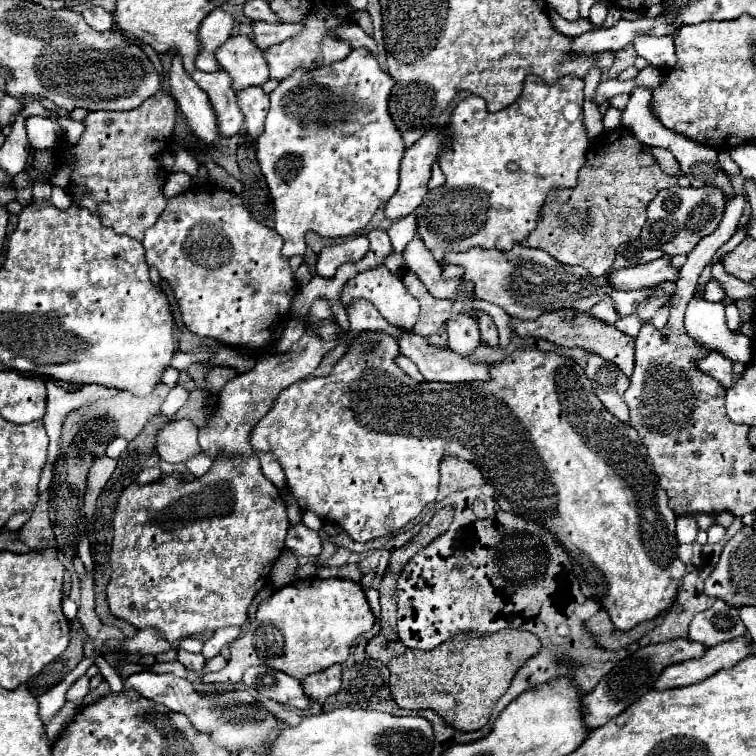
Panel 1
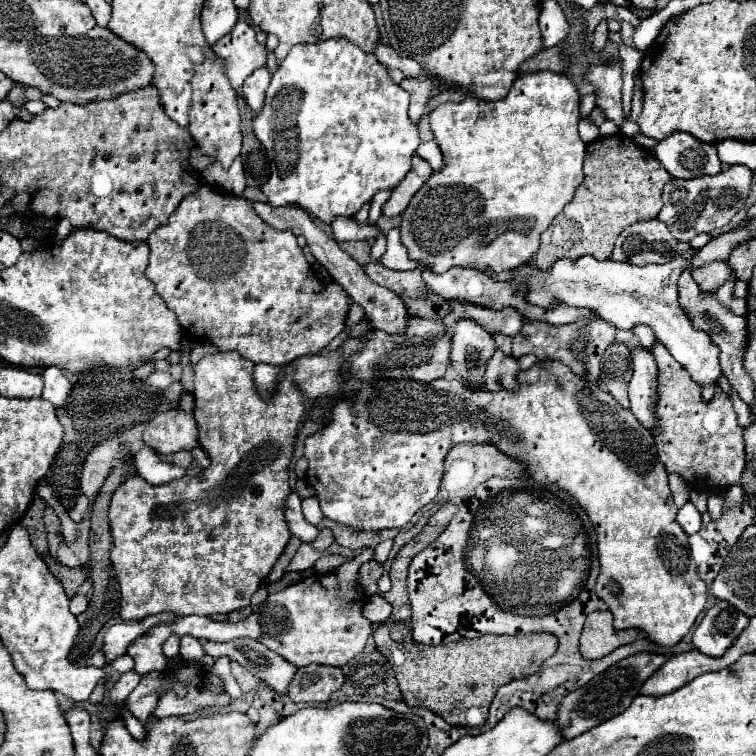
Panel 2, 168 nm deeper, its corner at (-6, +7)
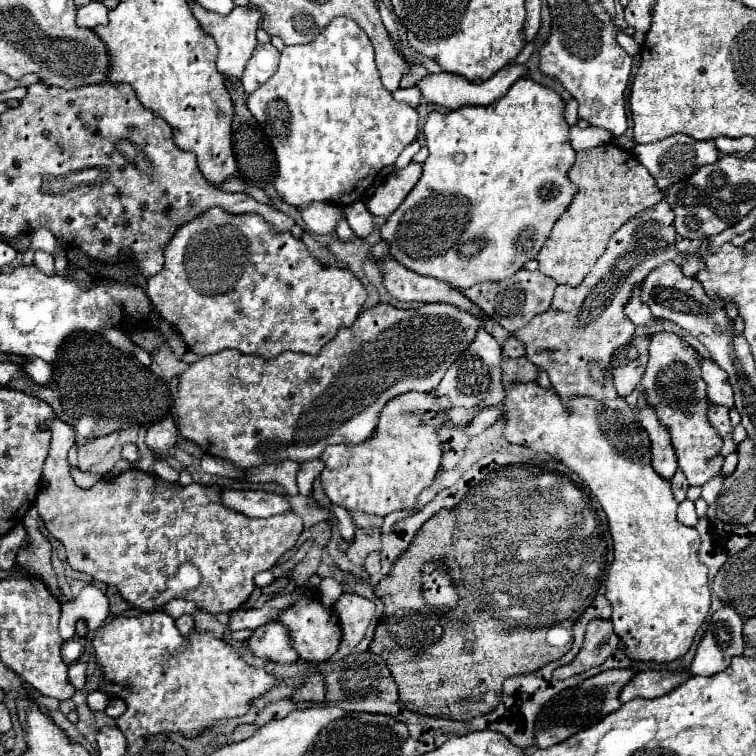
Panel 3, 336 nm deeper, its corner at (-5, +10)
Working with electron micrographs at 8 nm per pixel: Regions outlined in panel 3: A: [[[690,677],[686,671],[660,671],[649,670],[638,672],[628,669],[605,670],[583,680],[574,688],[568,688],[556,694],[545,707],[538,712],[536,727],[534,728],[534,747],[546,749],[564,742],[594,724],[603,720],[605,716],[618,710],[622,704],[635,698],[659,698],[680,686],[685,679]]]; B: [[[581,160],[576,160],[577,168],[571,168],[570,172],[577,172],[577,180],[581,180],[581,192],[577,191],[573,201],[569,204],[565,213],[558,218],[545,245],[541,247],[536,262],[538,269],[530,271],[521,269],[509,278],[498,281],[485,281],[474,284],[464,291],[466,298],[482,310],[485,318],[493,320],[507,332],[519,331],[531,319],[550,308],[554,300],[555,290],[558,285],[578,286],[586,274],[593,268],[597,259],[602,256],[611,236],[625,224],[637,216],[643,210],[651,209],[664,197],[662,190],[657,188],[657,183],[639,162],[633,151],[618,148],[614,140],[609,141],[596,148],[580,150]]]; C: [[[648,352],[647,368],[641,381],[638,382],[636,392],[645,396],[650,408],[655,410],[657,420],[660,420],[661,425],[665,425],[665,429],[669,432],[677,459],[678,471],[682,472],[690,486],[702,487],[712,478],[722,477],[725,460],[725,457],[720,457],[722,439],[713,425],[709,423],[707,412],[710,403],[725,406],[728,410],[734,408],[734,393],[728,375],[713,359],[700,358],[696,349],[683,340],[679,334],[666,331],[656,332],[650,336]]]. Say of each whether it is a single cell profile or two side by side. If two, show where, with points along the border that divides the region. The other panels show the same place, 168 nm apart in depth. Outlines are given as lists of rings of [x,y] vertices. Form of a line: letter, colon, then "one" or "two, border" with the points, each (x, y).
A: two, border (636, 673), (618, 693), (618, 699), (622, 703)
B: two, border (537, 269), (548, 275), (558, 284)
C: two, border (699, 357), (698, 366), (701, 370), (701, 377), (704, 380), (707, 397), (710, 402)

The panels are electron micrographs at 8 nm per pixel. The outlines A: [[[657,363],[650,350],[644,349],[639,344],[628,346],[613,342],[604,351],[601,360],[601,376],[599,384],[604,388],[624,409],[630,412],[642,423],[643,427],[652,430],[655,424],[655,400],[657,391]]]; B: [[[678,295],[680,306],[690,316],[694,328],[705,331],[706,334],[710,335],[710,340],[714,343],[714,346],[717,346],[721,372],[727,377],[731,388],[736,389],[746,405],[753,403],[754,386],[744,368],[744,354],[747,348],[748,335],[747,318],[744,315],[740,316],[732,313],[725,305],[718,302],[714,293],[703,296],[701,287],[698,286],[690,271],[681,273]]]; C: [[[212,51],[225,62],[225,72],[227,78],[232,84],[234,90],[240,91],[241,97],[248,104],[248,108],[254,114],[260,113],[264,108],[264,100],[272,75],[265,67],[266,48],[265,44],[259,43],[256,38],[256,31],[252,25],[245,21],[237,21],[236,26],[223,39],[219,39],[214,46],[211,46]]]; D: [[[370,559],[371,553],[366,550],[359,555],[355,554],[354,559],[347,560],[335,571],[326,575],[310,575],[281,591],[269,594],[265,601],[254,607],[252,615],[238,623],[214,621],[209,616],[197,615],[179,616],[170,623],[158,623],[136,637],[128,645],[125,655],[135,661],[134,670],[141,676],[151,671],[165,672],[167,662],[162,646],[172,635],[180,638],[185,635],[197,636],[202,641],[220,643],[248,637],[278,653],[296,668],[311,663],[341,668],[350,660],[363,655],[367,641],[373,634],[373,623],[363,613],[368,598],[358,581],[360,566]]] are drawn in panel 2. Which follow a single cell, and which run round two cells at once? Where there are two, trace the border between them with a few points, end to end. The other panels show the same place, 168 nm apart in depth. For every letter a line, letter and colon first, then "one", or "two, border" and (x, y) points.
A: two, border (629, 346), (632, 368), (631, 379), (627, 389), (629, 408)
B: one
C: two, border (264, 67), (257, 68), (241, 84), (240, 90)
D: one

